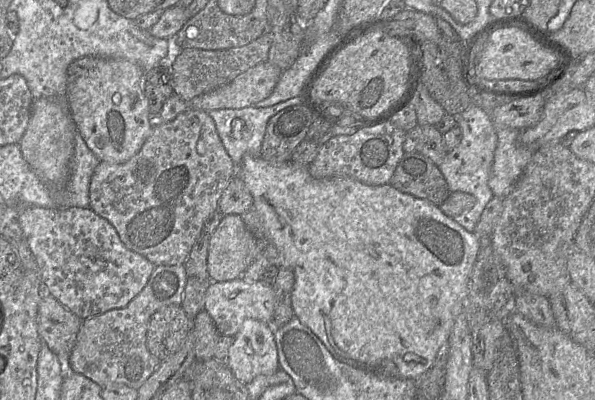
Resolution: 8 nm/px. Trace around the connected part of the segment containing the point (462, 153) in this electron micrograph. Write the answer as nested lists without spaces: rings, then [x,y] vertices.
[[[472,104],[465,111],[454,116],[462,130],[462,140],[458,146],[448,152],[439,168],[447,181],[450,193],[465,192],[476,198],[475,205],[469,211],[452,218],[473,233],[485,206],[494,197],[489,187],[489,177],[498,139],[489,113],[480,106]]]

